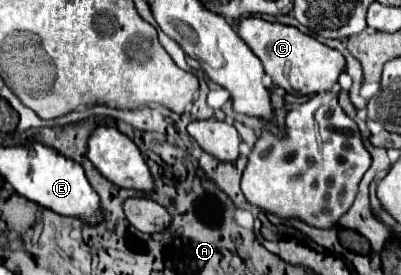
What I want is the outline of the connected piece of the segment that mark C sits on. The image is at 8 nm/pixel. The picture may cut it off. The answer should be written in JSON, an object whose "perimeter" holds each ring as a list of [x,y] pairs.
{"perimeter":[[[249,16],[239,23],[239,35],[261,59],[263,69],[271,77],[273,85],[283,87],[287,93],[311,95],[333,91],[337,87],[339,75],[345,71],[345,57],[339,51],[319,43],[311,35],[301,33],[297,27]]]}

